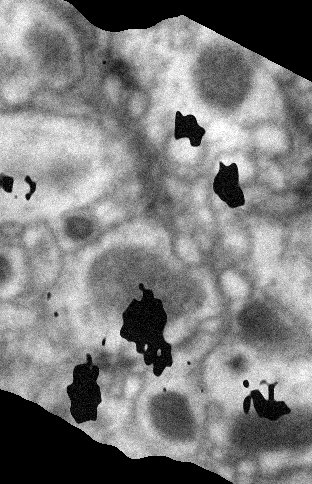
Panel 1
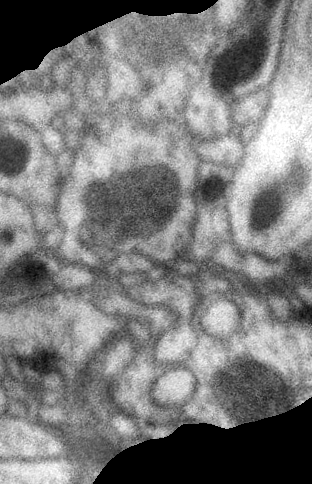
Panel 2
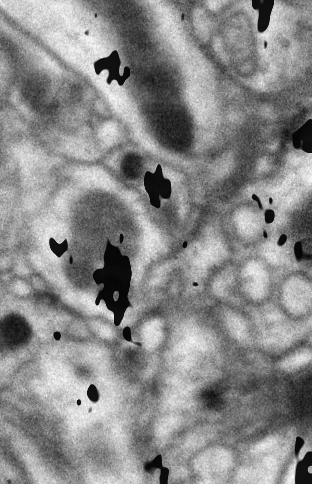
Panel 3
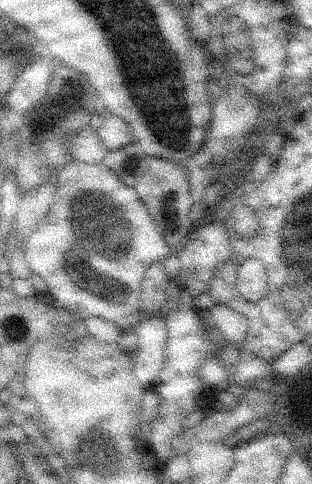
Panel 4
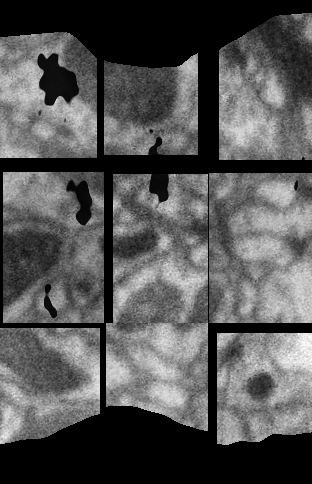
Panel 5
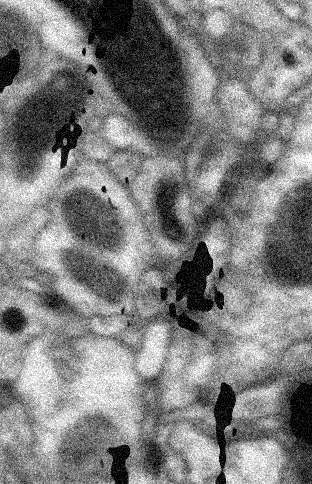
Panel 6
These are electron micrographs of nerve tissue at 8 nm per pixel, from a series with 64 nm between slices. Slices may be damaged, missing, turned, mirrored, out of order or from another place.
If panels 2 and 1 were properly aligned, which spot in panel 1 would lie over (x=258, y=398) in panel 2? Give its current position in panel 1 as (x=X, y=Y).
(x=222, y=74)

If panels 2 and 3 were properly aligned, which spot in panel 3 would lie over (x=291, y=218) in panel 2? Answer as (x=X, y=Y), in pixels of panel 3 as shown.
(x=194, y=108)

